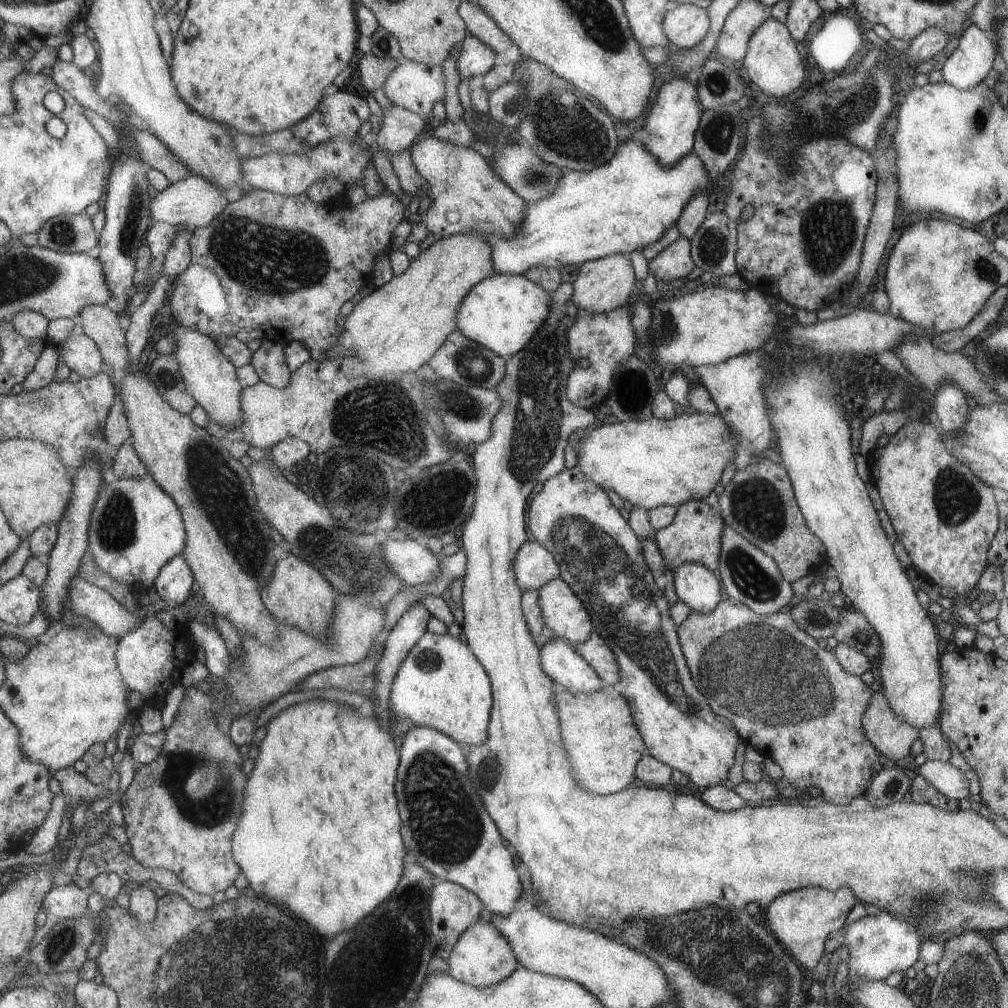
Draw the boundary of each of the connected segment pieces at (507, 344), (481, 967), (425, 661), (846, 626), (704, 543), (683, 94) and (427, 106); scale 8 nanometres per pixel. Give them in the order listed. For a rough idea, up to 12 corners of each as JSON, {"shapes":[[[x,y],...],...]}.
{"shapes":[[[525,275],[486,276],[455,329],[508,358],[546,320],[550,294]],[[491,923],[466,928],[448,974],[485,988],[517,968],[510,942]],[[424,630],[391,683],[392,732],[489,736],[492,688],[468,644]],[[848,605],[832,637],[880,658],[878,636],[863,614]],[[703,500],[654,532],[663,564],[718,568],[724,520]],[[694,76],[661,84],[641,144],[662,167],[692,152]],[[402,59],[382,84],[424,118],[446,96],[442,66]]]}

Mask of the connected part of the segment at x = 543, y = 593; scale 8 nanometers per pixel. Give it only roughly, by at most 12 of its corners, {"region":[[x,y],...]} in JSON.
{"region":[[561,578],[537,590],[542,619],[575,645],[593,632],[578,595]]}

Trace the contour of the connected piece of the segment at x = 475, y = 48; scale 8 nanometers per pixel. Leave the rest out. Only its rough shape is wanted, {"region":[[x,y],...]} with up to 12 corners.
{"region":[[467,35],[456,58],[462,78],[484,75],[495,52]]}

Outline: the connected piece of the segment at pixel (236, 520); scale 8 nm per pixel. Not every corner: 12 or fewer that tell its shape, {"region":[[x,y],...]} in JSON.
{"region":[[86,306],[130,445],[174,499],[217,620],[267,645],[278,560],[247,468],[136,369]]}

